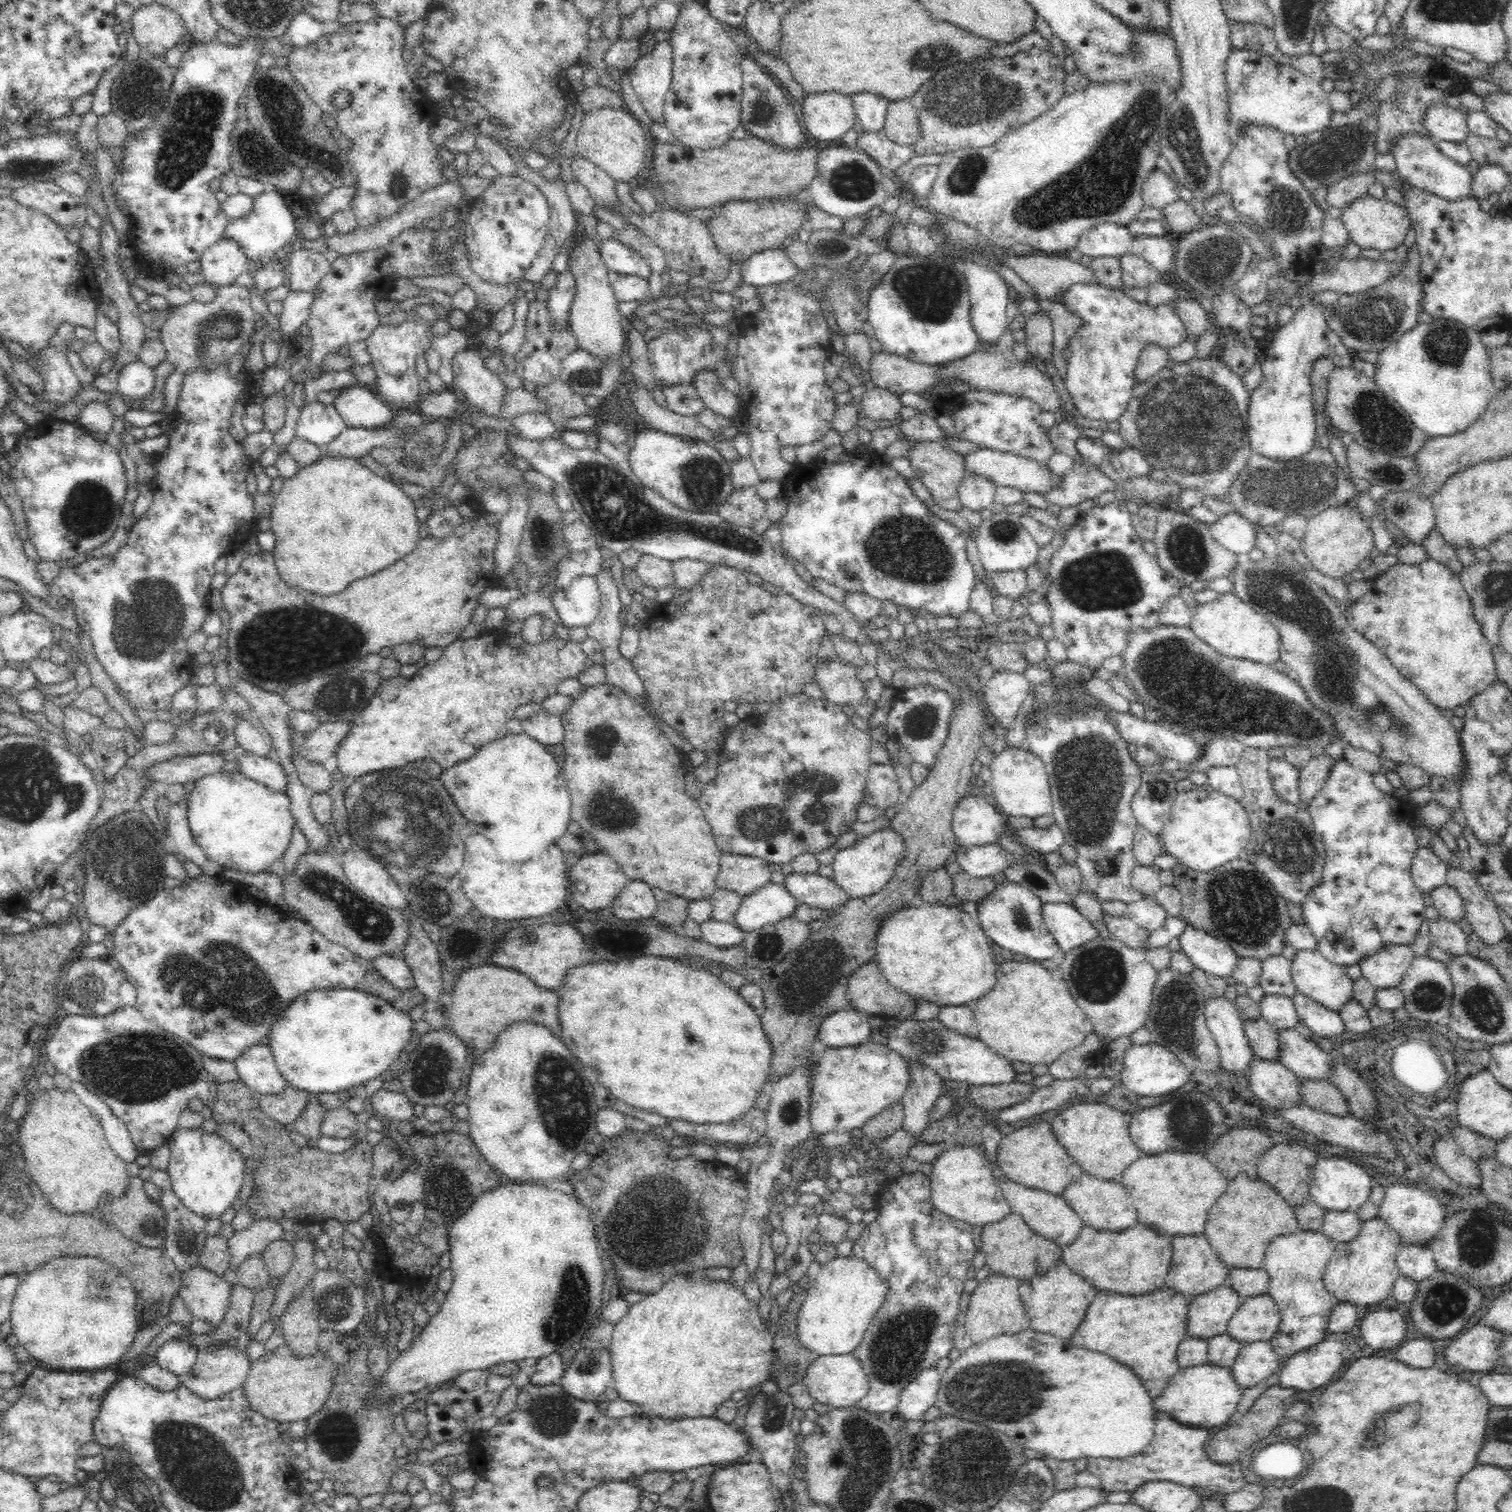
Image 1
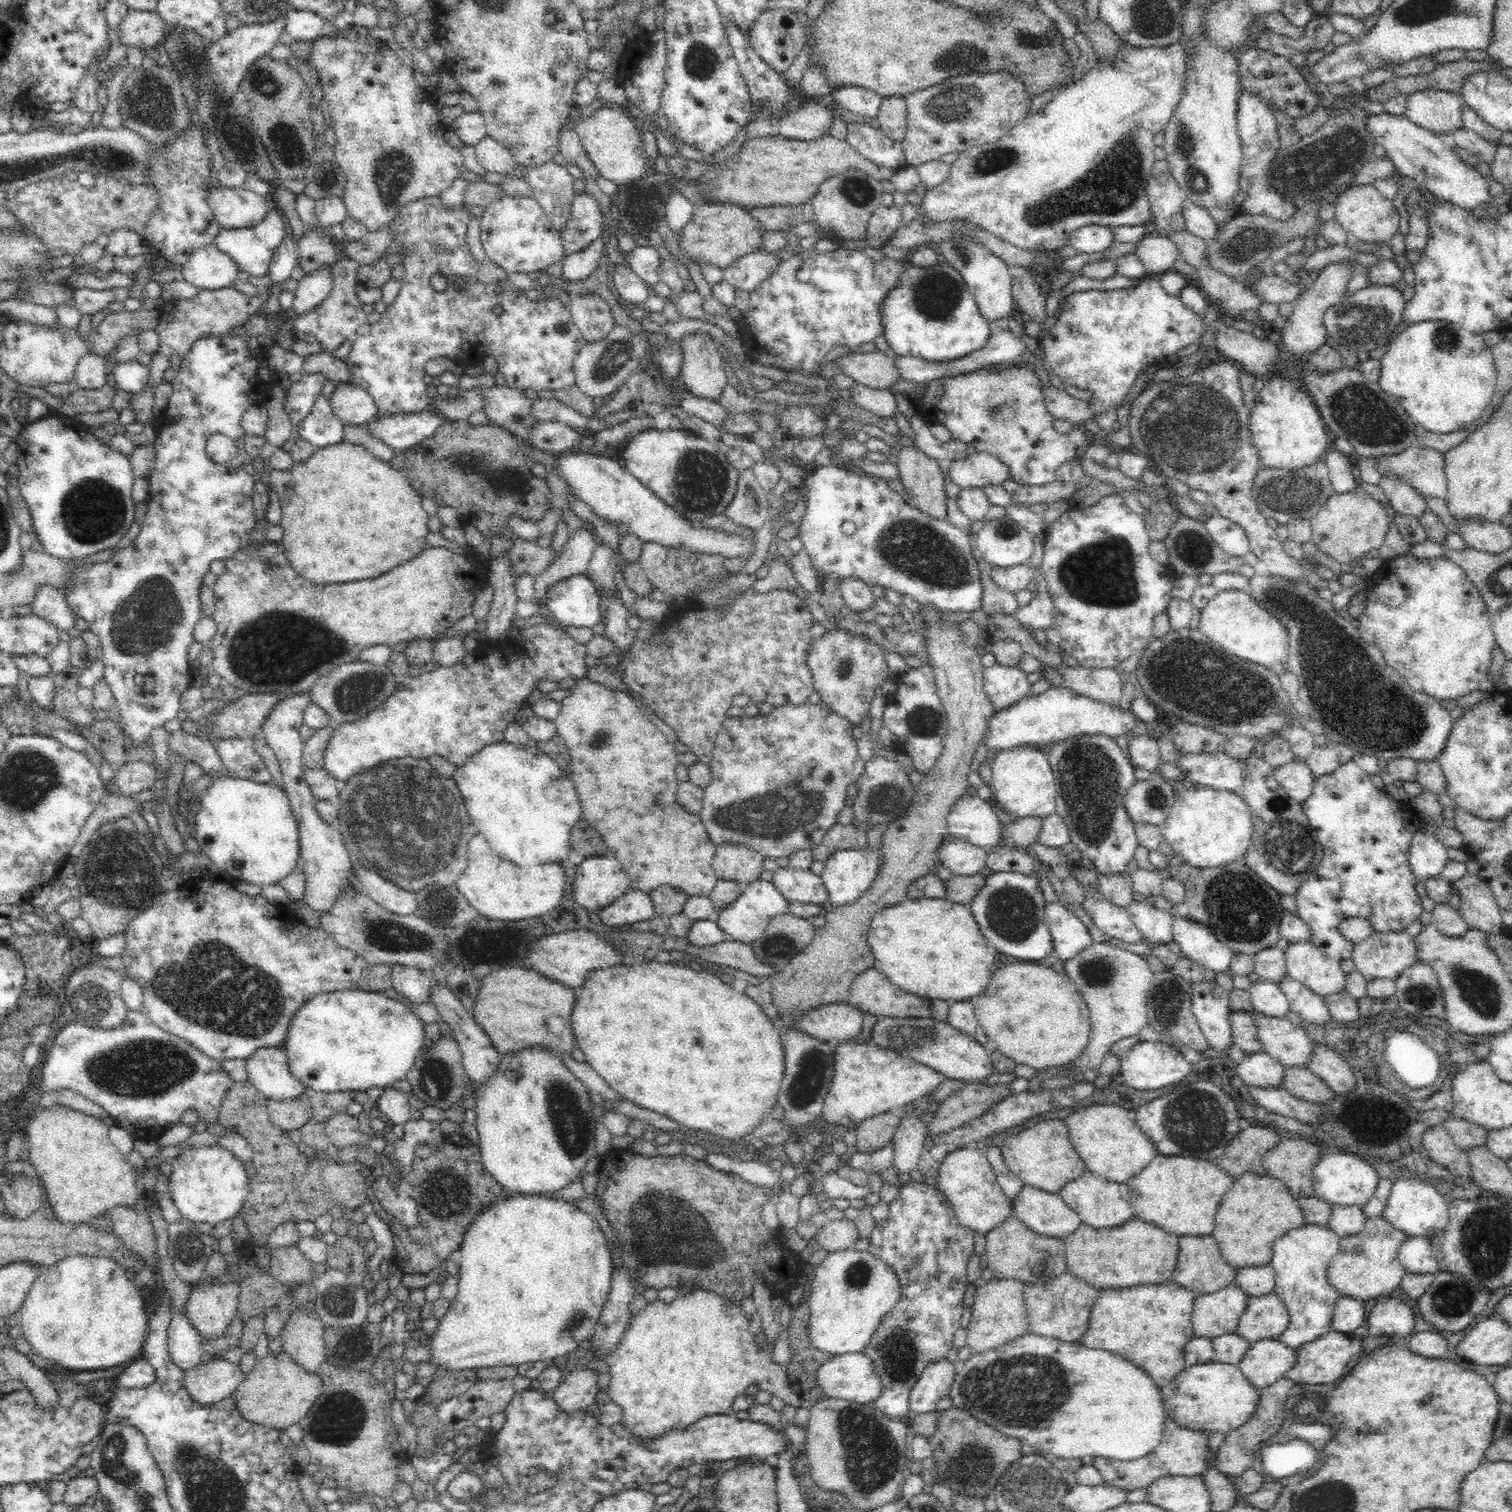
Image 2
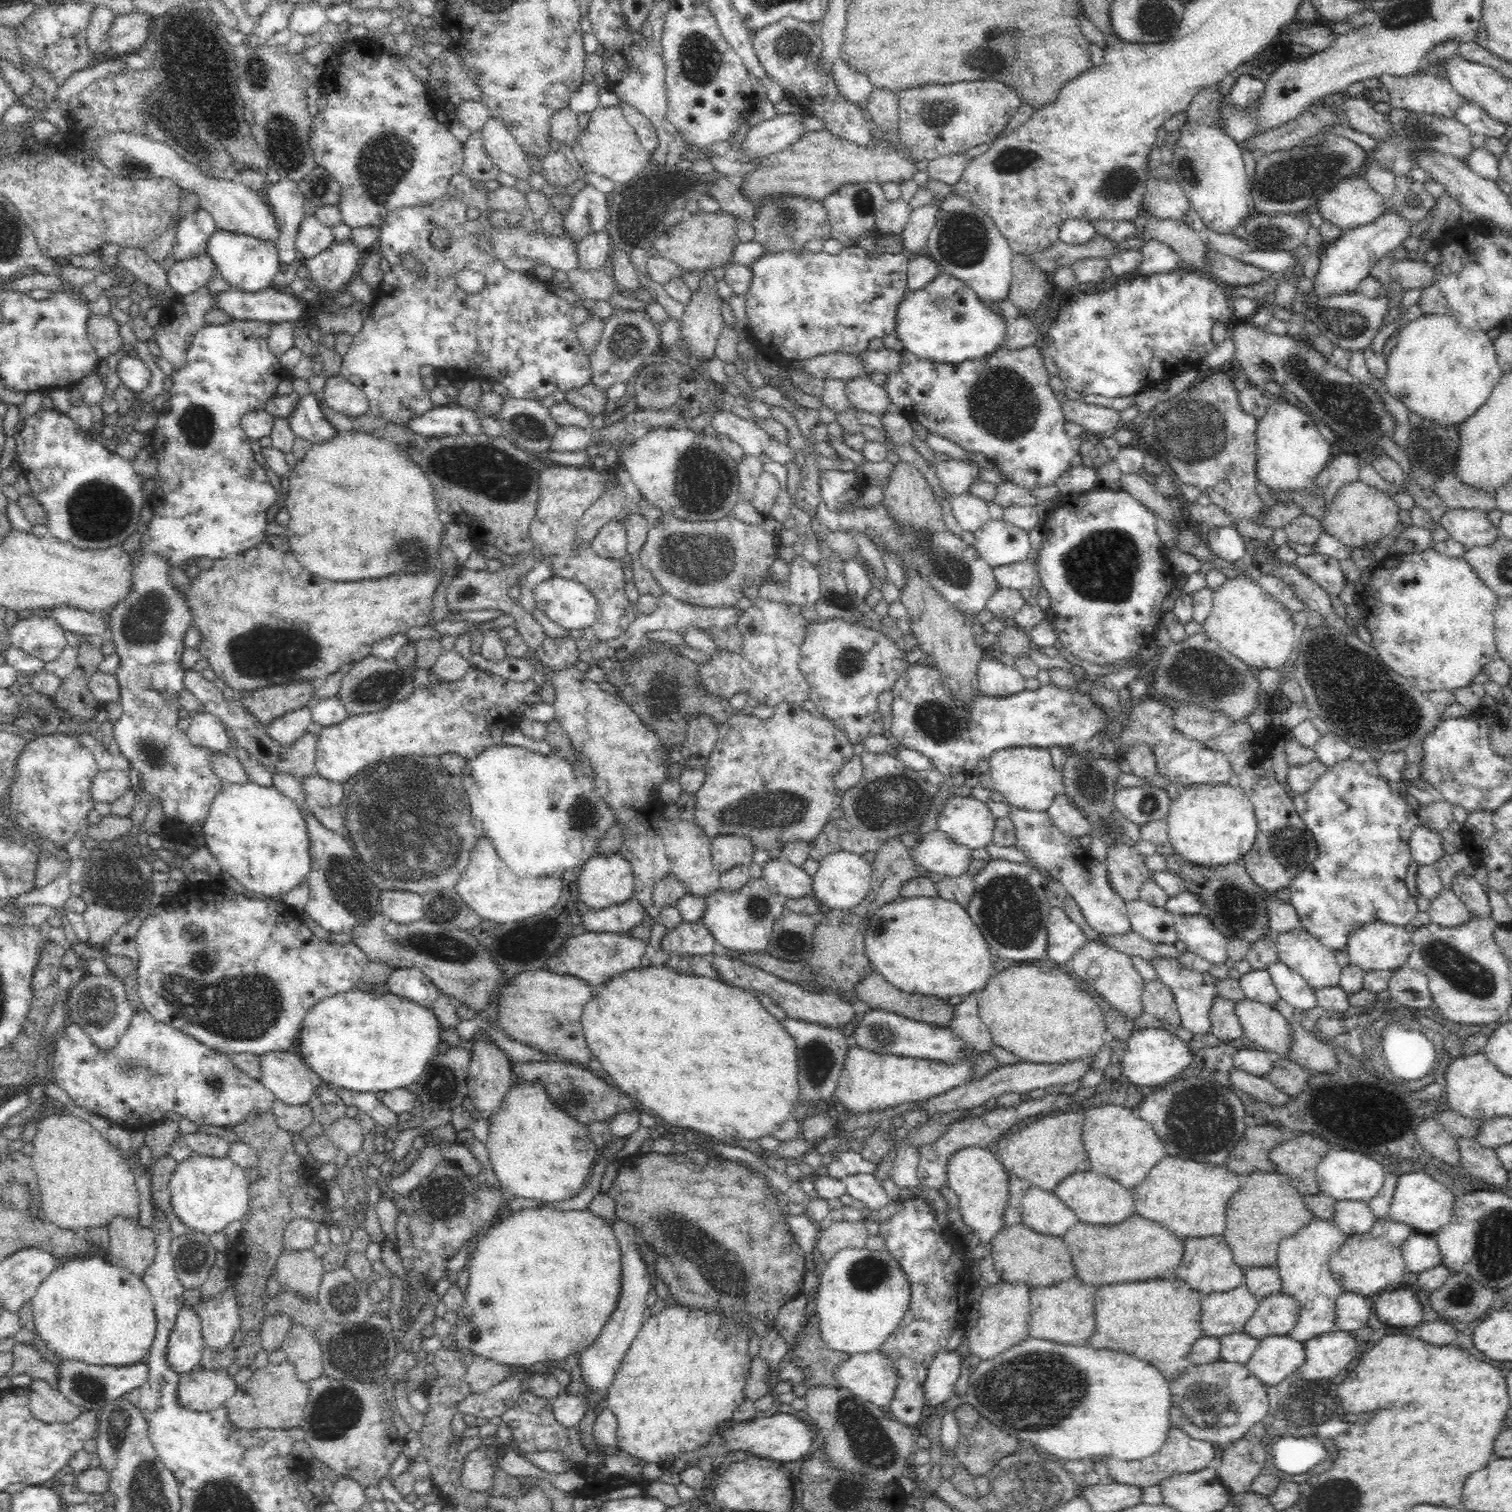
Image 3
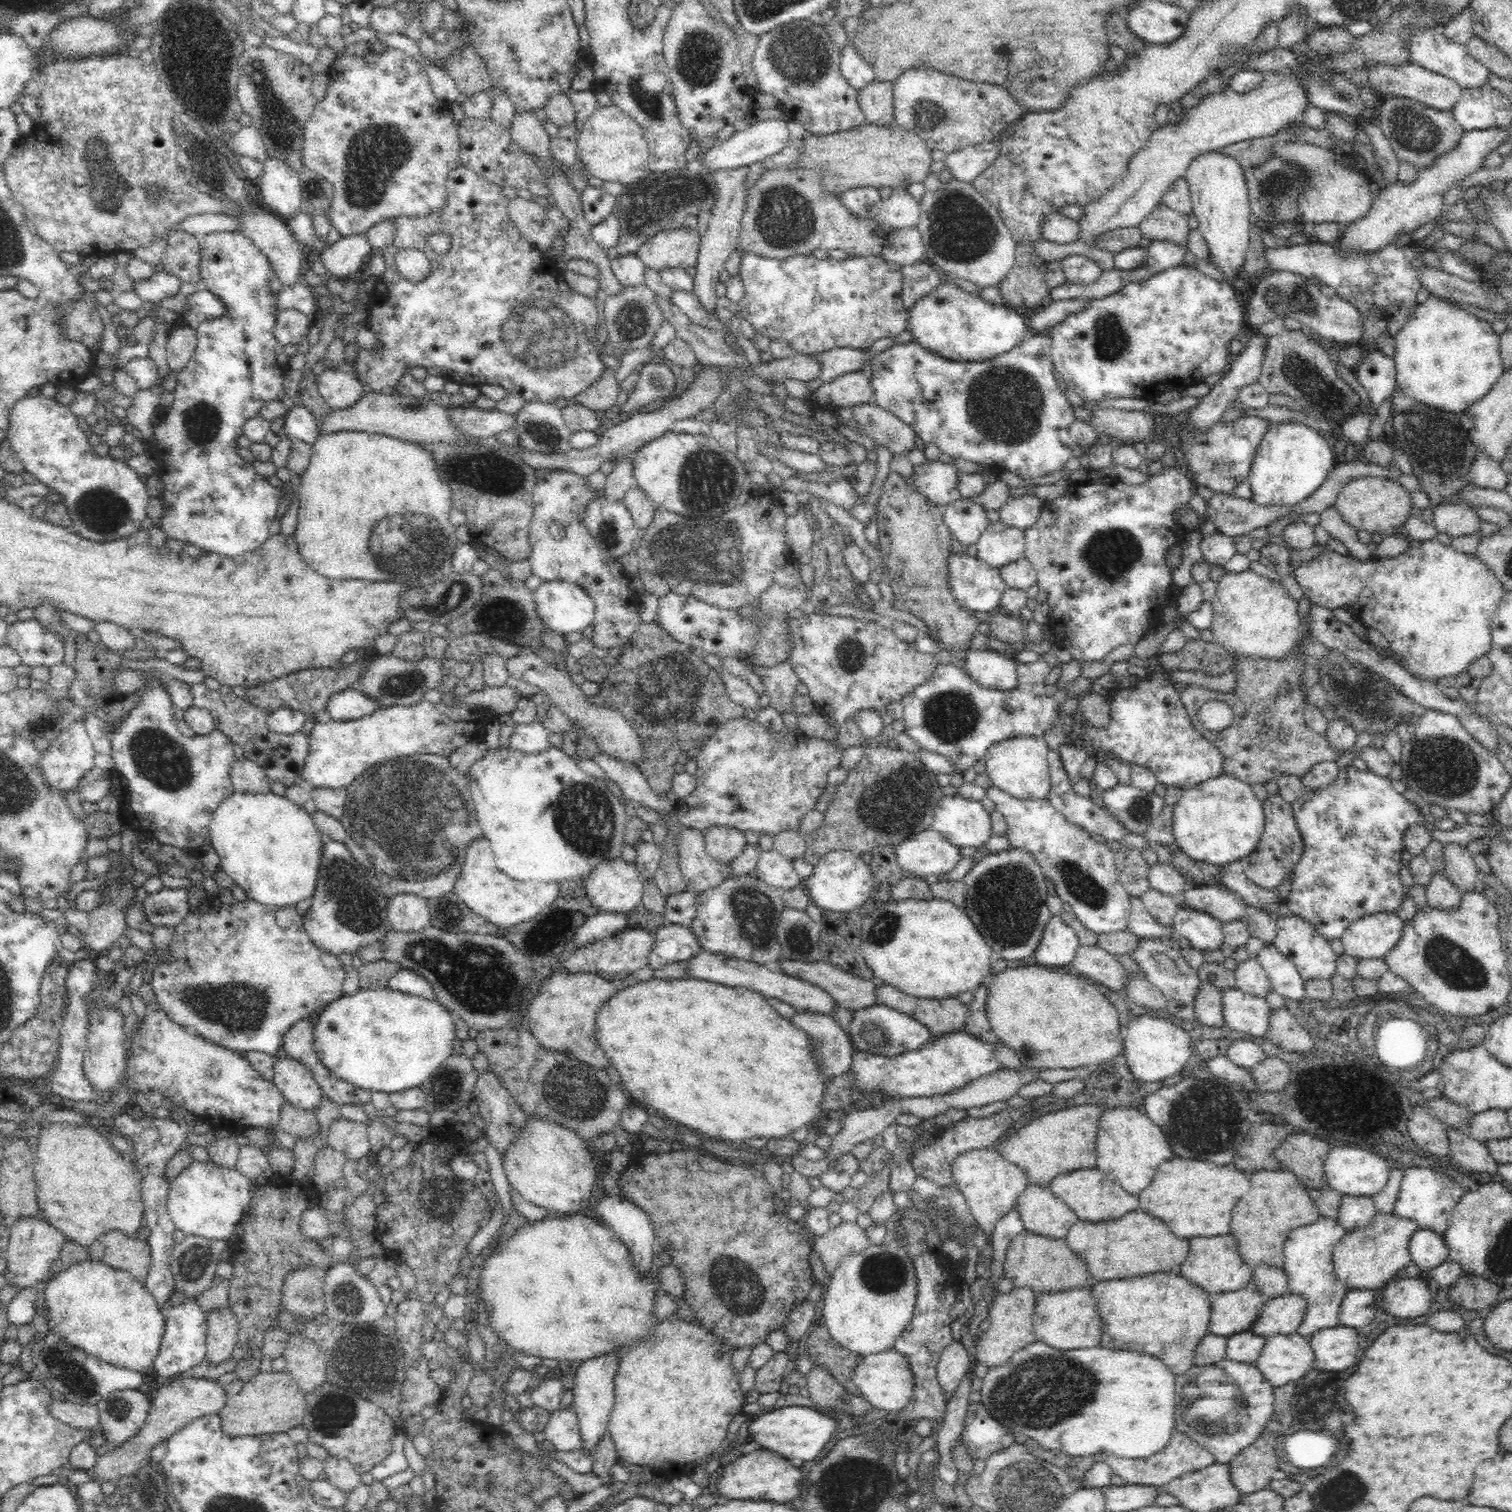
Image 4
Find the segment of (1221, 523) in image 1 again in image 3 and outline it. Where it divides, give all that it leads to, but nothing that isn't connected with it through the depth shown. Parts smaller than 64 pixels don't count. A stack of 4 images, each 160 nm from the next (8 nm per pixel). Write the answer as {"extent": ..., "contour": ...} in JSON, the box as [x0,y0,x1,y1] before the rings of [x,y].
{"extent":[1205,525,1246,564],"contour":[[[1228,525],[1213,527],[1212,532],[1205,537],[1205,541],[1217,558],[1232,564],[1236,564],[1246,555],[1245,540],[1234,527]]]}

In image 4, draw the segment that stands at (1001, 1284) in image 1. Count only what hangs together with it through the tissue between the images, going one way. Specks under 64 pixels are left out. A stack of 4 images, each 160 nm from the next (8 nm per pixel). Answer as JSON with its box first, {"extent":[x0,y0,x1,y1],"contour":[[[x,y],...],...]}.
{"extent":[976,1287,1036,1368],"contour":[[[1014,1287],[1008,1294],[1000,1294],[990,1303],[989,1328],[979,1336],[976,1348],[976,1361],[989,1368],[1006,1364],[1012,1355],[1024,1346],[1036,1341],[1033,1331],[1033,1312],[1036,1295],[1030,1288]]]}

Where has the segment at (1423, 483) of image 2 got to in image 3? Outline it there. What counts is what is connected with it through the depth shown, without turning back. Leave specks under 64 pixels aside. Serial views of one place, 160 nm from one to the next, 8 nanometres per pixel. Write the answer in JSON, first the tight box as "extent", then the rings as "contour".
{"extent":[1435,473,1497,512],"contour":[[[1452,473],[1445,474],[1436,482],[1435,493],[1448,508],[1476,509],[1490,512],[1497,509],[1495,496],[1485,490],[1472,489]]]}

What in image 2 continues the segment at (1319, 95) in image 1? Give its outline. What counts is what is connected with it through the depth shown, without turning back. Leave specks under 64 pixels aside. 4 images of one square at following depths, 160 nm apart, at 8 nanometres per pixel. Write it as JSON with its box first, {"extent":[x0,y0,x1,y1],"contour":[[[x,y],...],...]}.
{"extent":[1237,46,1318,118],"contour":[[[1250,46],[1238,56],[1237,65],[1241,92],[1248,91],[1252,95],[1258,95],[1266,105],[1276,106],[1278,110],[1284,110],[1292,118],[1304,118],[1312,114],[1312,110],[1316,110],[1318,94],[1310,90],[1308,82],[1302,78],[1302,74],[1288,59]]]}

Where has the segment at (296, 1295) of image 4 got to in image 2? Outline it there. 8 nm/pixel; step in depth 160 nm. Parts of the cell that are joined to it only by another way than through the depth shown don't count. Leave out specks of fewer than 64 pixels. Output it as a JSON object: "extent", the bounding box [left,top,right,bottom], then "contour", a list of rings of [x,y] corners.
{"extent":[269,1246,314,1284],"contour":[[[296,1246],[280,1247],[270,1252],[269,1272],[281,1283],[298,1284],[314,1281],[313,1262],[310,1262]]]}

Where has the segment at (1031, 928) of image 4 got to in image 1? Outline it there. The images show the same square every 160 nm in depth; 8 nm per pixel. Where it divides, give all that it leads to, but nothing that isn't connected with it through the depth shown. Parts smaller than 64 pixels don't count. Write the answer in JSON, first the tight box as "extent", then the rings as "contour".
{"extent":[977,881,1058,960],"contour":[[[1002,881],[994,890],[977,902],[977,916],[984,934],[992,943],[1001,946],[1011,958],[1029,956],[1032,960],[1052,958],[1058,952],[1054,940],[1043,919],[1043,903],[1032,890],[1013,881]]]}

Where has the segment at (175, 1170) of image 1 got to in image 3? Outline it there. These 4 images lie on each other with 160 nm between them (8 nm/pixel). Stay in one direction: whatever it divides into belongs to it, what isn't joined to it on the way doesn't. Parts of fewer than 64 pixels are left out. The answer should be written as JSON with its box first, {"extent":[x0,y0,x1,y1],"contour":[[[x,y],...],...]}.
{"extent":[170,1153,249,1236],"contour":[[[194,1153],[178,1164],[170,1179],[170,1204],[179,1220],[192,1232],[208,1236],[223,1233],[229,1222],[242,1218],[248,1212],[249,1184],[244,1170],[228,1157],[211,1158]]]}

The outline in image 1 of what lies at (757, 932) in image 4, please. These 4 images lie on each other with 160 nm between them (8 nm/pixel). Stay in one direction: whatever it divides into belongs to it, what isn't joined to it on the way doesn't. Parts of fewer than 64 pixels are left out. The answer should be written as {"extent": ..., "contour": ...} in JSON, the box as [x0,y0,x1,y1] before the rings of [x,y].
{"extent":[733,881,797,933],"contour":[[[768,881],[755,893],[743,897],[733,922],[746,933],[756,931],[793,916],[797,903],[783,884]]]}

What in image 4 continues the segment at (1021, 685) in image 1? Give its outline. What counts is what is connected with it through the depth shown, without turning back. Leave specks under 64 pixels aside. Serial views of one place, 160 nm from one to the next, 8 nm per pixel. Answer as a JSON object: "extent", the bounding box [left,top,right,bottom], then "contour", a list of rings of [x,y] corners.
{"extent":[964,648,1017,690],"contour":[[[992,648],[964,652],[964,670],[978,685],[995,690],[1017,689],[1016,661]]]}

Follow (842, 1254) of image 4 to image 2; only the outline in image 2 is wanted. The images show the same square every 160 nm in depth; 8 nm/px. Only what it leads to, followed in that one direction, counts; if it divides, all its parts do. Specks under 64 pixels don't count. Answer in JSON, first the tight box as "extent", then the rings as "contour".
{"extent":[812,1218,860,1253],"contour":[[[843,1218],[840,1220],[829,1220],[818,1230],[812,1243],[815,1247],[831,1253],[846,1248],[852,1249],[859,1238],[860,1235],[854,1221]]]}

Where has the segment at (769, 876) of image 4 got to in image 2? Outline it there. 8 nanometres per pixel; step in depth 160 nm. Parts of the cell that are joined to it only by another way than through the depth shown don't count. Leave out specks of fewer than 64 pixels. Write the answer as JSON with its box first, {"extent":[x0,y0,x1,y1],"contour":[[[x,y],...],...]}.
{"extent":[771,865,828,905],"contour":[[[789,865],[771,873],[772,883],[789,901],[826,905],[828,891],[820,875]]]}

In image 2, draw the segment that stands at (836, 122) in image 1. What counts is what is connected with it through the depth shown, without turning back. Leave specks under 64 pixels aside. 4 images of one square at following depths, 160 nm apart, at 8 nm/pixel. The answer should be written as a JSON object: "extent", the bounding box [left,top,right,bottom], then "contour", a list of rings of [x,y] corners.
{"extent":[772,99,834,141],"contour":[[[807,99],[800,108],[781,117],[772,135],[802,141],[828,136],[834,119],[830,109],[826,100]]]}

